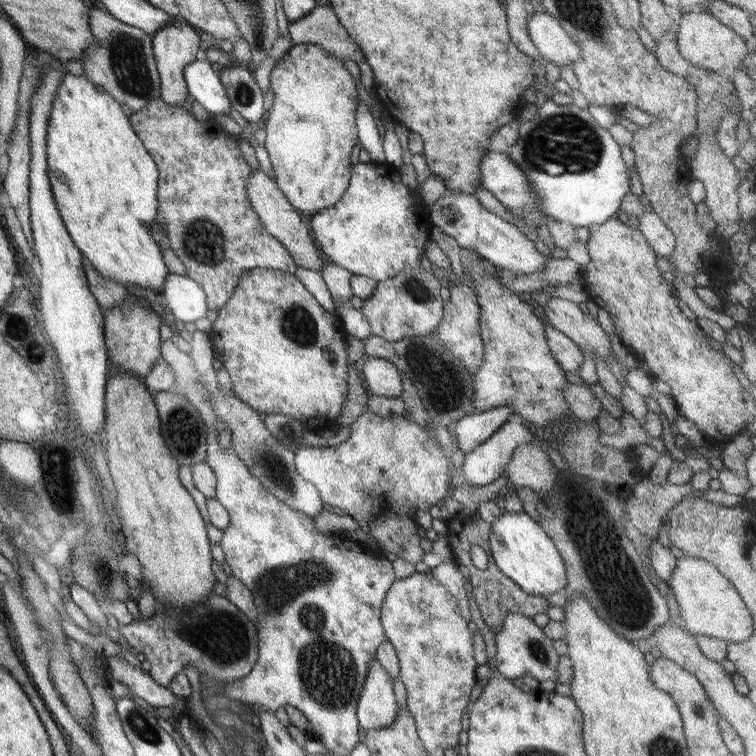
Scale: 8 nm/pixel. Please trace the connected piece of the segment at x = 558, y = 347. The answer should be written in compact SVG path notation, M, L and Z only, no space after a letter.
M547 322L542 323L542 328L547 347L553 359L559 364L559 368L570 373L578 373L584 354L578 350L578 347L569 338L553 329L553 326L550 326Z

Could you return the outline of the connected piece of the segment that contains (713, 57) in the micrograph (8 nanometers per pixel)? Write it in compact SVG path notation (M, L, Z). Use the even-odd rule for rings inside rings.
M700 9L696 13L681 13L675 35L676 45L683 59L719 74L727 75L729 71L739 69L743 59L749 55L743 38Z

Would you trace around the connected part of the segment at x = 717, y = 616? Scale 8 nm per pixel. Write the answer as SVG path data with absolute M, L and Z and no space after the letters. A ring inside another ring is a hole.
M681 556L676 560L671 577L666 581L667 586L673 592L673 598L679 607L677 621L682 627L693 635L709 636L729 643L743 643L752 633L752 618L737 590L725 576L709 562L689 556Z

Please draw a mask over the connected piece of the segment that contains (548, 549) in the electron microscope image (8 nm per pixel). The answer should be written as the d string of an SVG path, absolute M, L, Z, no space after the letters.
M503 510L503 513L490 523L490 526L488 542L490 556L501 574L512 580L522 592L530 596L546 598L554 592L563 593L565 583L567 583L563 560L537 521L525 512Z

